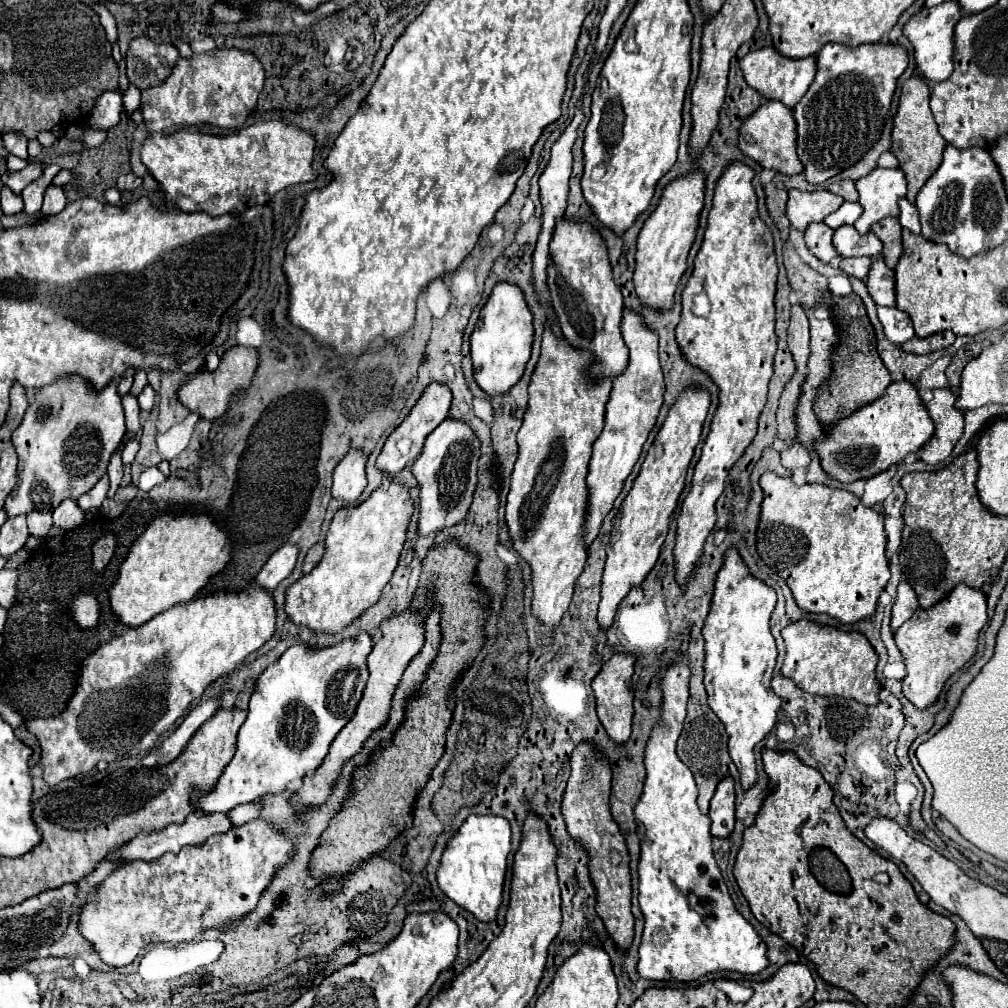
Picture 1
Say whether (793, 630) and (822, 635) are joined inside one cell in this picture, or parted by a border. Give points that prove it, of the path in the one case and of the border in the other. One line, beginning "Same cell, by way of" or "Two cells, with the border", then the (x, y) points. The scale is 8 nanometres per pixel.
Same cell, by way of (791, 633)

